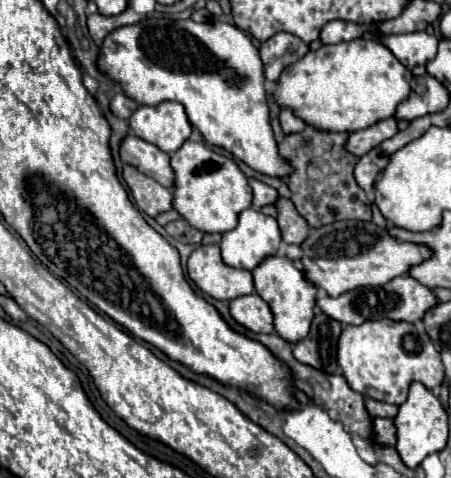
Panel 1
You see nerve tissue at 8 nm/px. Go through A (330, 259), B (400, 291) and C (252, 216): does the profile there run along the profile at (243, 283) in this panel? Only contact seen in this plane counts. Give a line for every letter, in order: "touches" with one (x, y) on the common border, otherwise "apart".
A: apart
B: apart
C: touches (228, 264)

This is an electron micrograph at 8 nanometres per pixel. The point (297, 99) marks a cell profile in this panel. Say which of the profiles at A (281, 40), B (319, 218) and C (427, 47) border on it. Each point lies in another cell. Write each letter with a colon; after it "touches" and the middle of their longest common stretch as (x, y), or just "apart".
A: touches (289, 64)
B: touches (327, 131)
C: touches (395, 56)

